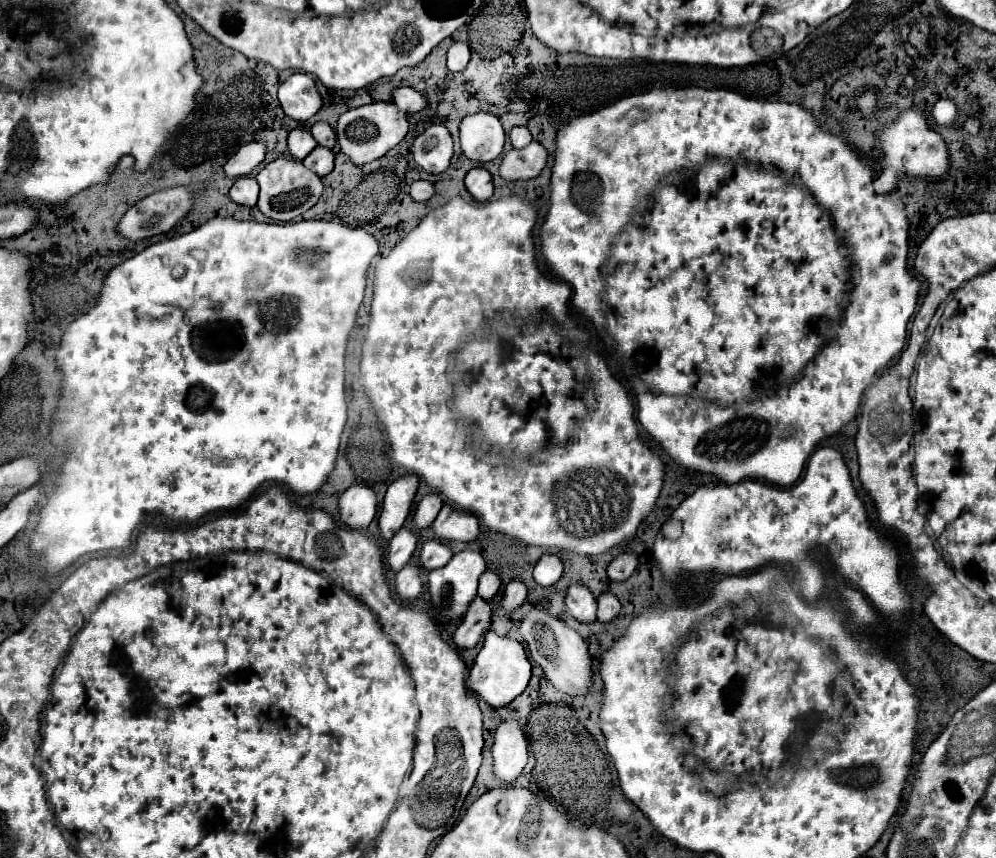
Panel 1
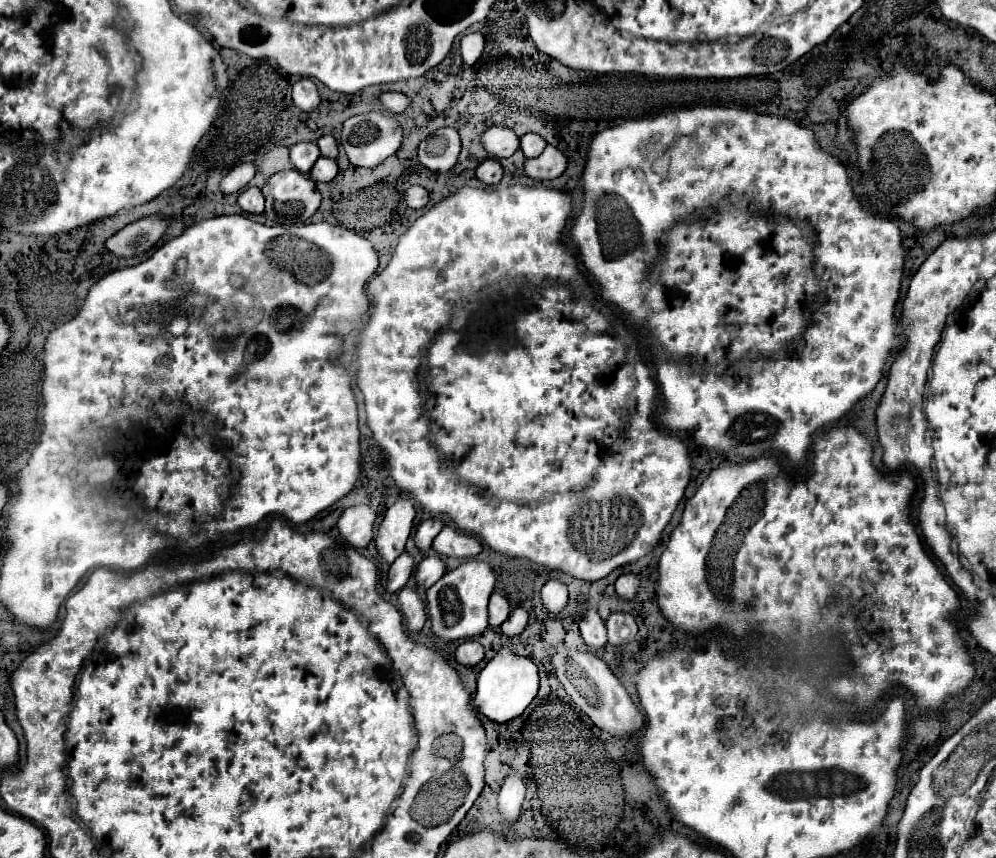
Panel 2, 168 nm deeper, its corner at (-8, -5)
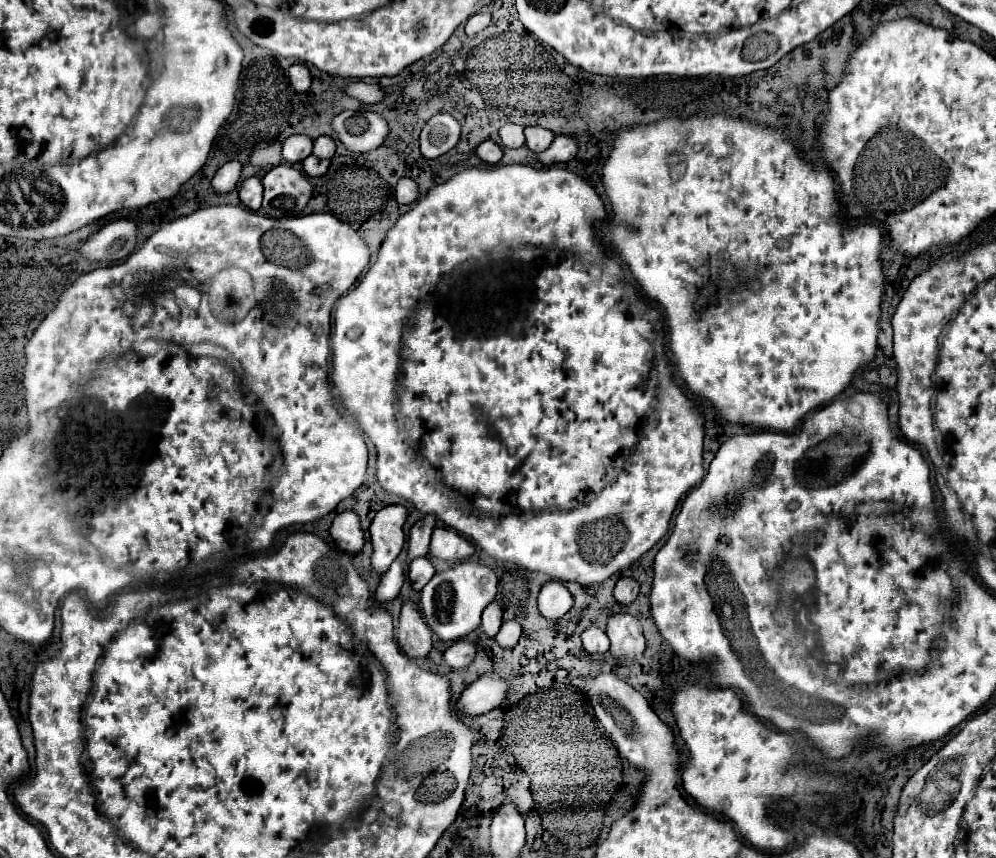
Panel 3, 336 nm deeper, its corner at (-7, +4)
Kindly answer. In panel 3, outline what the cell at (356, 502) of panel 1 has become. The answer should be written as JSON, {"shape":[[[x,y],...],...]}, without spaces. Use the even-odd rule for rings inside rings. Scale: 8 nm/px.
{"shape":[[[344,511],[336,515],[330,527],[330,537],[344,553],[358,553],[364,545],[364,533],[360,527],[360,517],[354,511]]]}

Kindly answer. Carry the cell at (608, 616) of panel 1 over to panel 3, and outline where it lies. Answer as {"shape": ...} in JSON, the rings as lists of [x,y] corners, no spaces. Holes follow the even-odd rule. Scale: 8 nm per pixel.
{"shape":[[[616,613],[608,619],[606,635],[610,639],[610,653],[614,657],[636,659],[644,653],[646,639],[640,621],[630,613]]]}

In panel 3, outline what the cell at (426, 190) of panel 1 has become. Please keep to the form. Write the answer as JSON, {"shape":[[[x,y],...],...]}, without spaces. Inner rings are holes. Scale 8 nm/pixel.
{"shape":[[[402,177],[396,183],[396,187],[392,189],[392,193],[400,205],[408,205],[408,203],[414,203],[418,199],[418,187],[410,177]]]}

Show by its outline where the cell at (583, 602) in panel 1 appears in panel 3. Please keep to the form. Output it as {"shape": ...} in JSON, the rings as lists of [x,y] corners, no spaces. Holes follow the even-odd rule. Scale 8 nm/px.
{"shape":[[[588,627],[584,633],[582,633],[582,647],[586,653],[594,655],[594,653],[606,653],[608,651],[608,639],[606,639],[606,633],[598,627]]]}

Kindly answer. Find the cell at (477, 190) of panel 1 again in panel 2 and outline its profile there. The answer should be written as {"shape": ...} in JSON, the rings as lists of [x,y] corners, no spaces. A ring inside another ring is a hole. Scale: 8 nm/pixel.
{"shape":[[[487,158],[485,162],[479,164],[477,168],[477,178],[483,182],[483,184],[499,184],[501,182],[501,176],[503,176],[503,168],[497,160],[491,160]]]}

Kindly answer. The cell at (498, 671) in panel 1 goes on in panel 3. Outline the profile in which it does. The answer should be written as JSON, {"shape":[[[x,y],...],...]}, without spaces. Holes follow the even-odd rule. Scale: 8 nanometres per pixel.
{"shape":[[[480,677],[456,701],[456,709],[464,715],[484,715],[496,709],[508,697],[508,683],[500,677]]]}

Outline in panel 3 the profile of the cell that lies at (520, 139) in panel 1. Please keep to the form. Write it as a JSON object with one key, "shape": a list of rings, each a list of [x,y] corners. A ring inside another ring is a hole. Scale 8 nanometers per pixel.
{"shape":[[[526,127],[526,145],[534,151],[534,153],[540,153],[540,151],[546,151],[550,147],[550,143],[554,141],[554,133],[550,129],[544,129],[544,127]]]}

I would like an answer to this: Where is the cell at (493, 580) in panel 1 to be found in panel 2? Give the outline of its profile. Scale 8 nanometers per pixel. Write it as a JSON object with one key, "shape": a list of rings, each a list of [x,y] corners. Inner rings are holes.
{"shape":[[[493,592],[489,600],[489,626],[501,626],[503,620],[509,616],[511,608],[507,598],[501,592]]]}

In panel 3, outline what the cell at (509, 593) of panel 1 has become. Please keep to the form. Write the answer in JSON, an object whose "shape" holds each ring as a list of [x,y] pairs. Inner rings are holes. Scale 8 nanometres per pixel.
{"shape":[[[510,619],[510,621],[502,623],[502,627],[500,627],[500,631],[498,631],[498,635],[494,639],[502,649],[512,649],[512,647],[516,647],[520,635],[522,635],[520,623],[516,619]]]}

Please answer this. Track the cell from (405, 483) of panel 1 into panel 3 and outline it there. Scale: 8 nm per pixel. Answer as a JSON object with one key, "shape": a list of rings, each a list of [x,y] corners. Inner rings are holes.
{"shape":[[[388,505],[380,509],[370,525],[372,539],[372,567],[380,575],[388,571],[404,545],[402,525],[406,521],[406,509],[402,505]]]}

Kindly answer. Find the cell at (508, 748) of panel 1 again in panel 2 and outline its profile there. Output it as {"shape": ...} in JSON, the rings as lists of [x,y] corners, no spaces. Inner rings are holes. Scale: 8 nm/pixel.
{"shape":[[[519,772],[507,774],[499,792],[499,812],[507,822],[515,822],[525,798],[525,778]]]}

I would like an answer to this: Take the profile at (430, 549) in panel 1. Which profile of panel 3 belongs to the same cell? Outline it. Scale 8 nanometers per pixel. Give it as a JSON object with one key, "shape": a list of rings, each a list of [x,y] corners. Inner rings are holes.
{"shape":[[[422,557],[422,559],[414,559],[410,563],[410,569],[408,569],[408,577],[412,581],[412,587],[414,591],[422,591],[422,587],[434,577],[434,567],[430,563],[428,557]]]}

